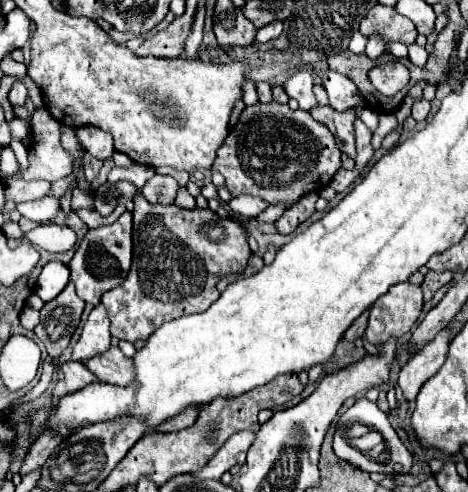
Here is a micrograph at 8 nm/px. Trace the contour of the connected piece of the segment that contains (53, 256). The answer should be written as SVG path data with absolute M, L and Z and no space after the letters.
M72 247L66 253L48 253L48 251L44 251L44 263L48 263L48 261L62 261L64 265L68 265L72 255L74 255L74 251L76 251L76 247Z

